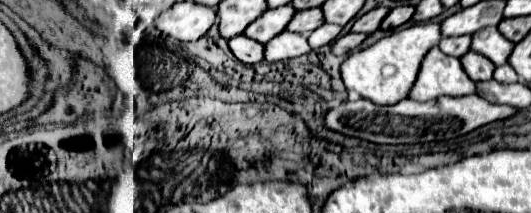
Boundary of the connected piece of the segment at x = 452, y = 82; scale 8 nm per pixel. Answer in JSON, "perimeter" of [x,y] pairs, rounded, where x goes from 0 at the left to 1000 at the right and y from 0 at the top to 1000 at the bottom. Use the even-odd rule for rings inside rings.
{"perimeter":[[[819,221],[797,277],[797,324],[789,333],[770,455],[782,474],[812,474],[831,446],[872,455],[895,427],[895,380],[883,371],[868,286],[861,268],[838,258],[827,221]]]}

